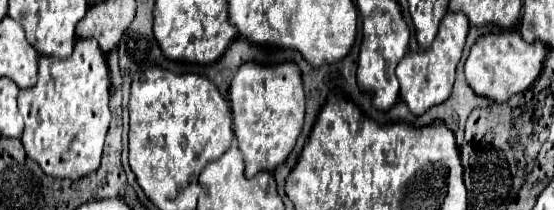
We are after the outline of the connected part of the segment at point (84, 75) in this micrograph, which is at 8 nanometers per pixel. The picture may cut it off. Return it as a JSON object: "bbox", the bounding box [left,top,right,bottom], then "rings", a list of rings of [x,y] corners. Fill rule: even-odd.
{"bbox":[18,37,110,179],"rings":[[[94,37],[78,39],[72,55],[66,59],[40,56],[38,83],[20,91],[18,109],[26,123],[22,133],[26,155],[34,159],[46,175],[80,179],[98,169],[110,123],[108,89],[106,55]]]}

